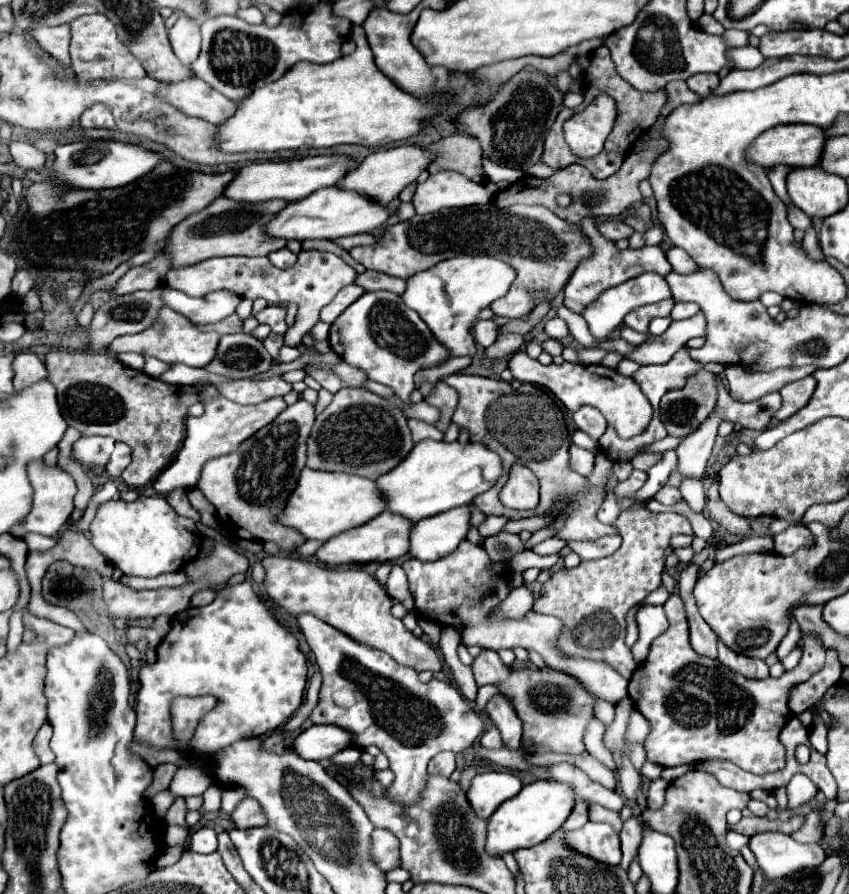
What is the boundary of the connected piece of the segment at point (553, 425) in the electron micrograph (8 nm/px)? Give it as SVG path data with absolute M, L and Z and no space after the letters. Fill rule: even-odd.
M449 374L449 376L443 376L441 380L459 392L459 404L453 414L453 422L459 426L459 430L467 430L471 442L483 444L489 450L501 454L503 476L499 478L499 482L491 490L473 498L473 504L483 514L505 516L509 520L521 518L521 516L517 516L517 510L503 508L497 498L501 486L505 484L505 472L509 470L509 466L515 462L521 462L539 478L539 486L541 486L539 506L537 506L537 510L527 514L529 518L553 516L553 520L557 520L557 518L565 516L563 528L557 530L557 534L555 534L561 540L597 540L601 536L615 532L613 526L601 524L595 518L597 508L607 498L607 490L597 488L597 486L589 486L589 482L581 474L575 474L567 468L571 438L565 428L563 412L561 412L557 400L553 398L553 394L543 390L543 396L541 394L527 394L525 396L523 392L513 390L503 380L471 376L471 374ZM489 416L491 416L491 422L493 420L497 422L497 436L489 428L489 426L495 426L495 424L489 424Z

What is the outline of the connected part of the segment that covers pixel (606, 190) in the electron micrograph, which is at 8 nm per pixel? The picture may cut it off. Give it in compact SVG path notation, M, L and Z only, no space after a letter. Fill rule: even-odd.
M661 114L661 118L657 120L657 124L653 126L653 138L649 138L649 148L641 154L635 154L631 152L623 166L609 178L605 180L597 180L589 174L589 170L585 170L583 166L569 166L569 168L563 168L563 170L557 170L553 176L549 178L535 178L535 176L523 176L521 180L517 180L515 184L511 184L509 188L501 190L497 196L495 196L495 206L497 208L507 208L507 206L513 206L513 204L539 204L539 206L545 206L549 208L553 214L557 214L559 218L563 218L565 222L569 224L575 224L575 226L581 226L581 220L587 218L587 216L617 216L621 214L623 210L627 210L627 206L635 204L635 202L641 202L641 192L639 192L639 182L645 180L649 176L649 170L651 170L651 164L655 160L655 154L657 152L663 152L667 148L667 142L657 136L659 128L661 128L661 122L667 114ZM561 194L569 194L571 196L571 204L569 206L559 206L557 204L557 196Z

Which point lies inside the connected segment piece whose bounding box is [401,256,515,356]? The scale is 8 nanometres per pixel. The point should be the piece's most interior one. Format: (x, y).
(448, 296)

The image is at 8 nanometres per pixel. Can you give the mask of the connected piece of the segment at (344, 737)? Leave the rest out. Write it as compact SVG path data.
M309 726L293 738L293 752L303 760L323 760L347 748L349 734L337 726Z

